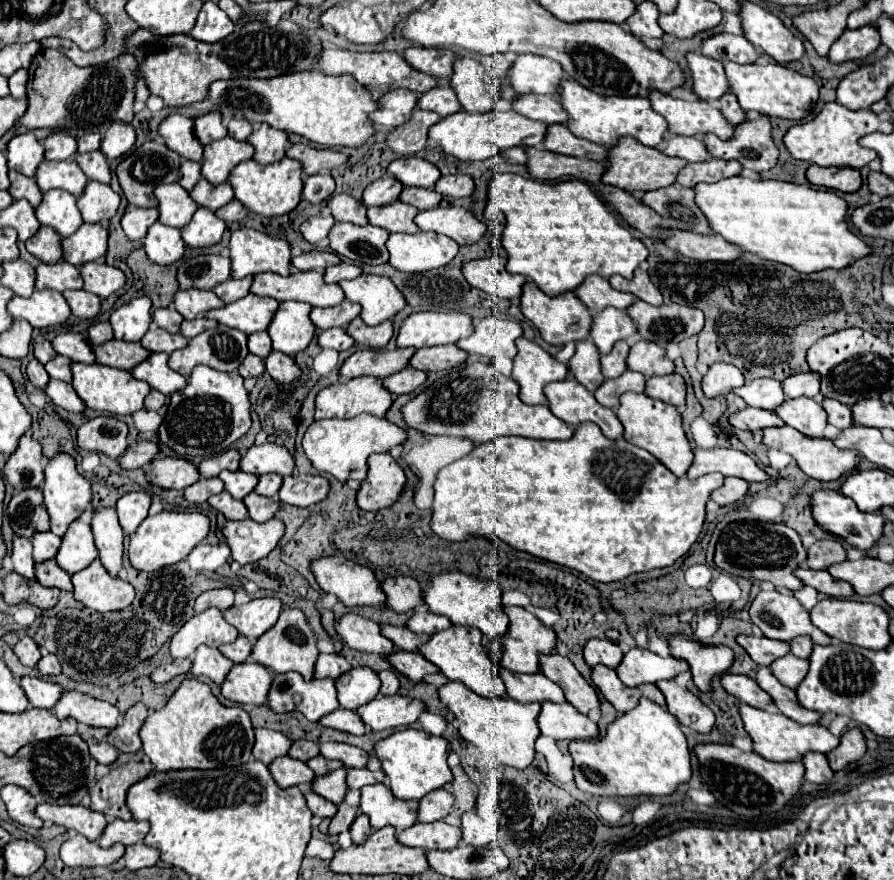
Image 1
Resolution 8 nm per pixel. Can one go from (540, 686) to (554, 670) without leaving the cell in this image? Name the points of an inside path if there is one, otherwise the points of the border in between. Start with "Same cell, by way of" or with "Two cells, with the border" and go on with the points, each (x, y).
Two cells, with the border (539, 672), (542, 672), (550, 681), (554, 681), (554, 683), (557, 683), (562, 688), (567, 702)

